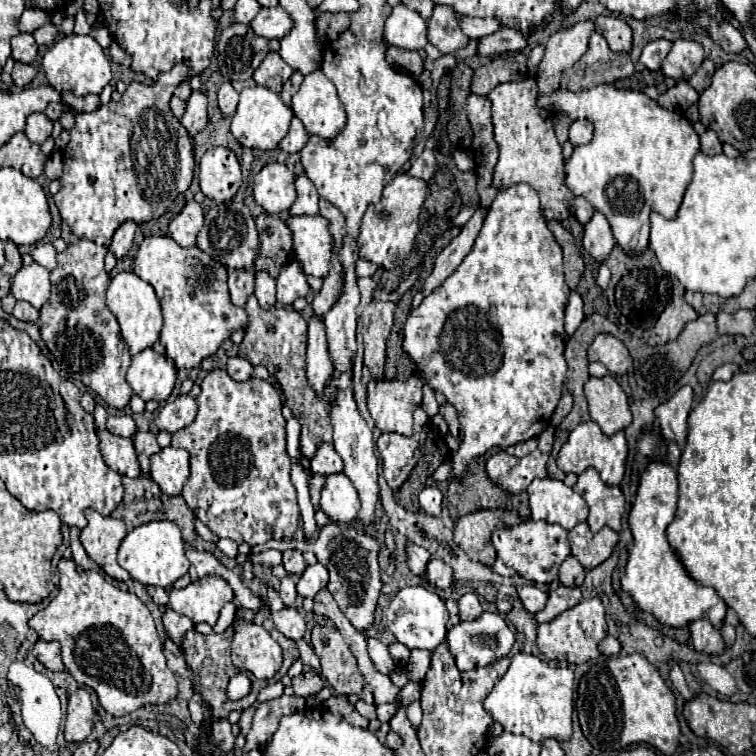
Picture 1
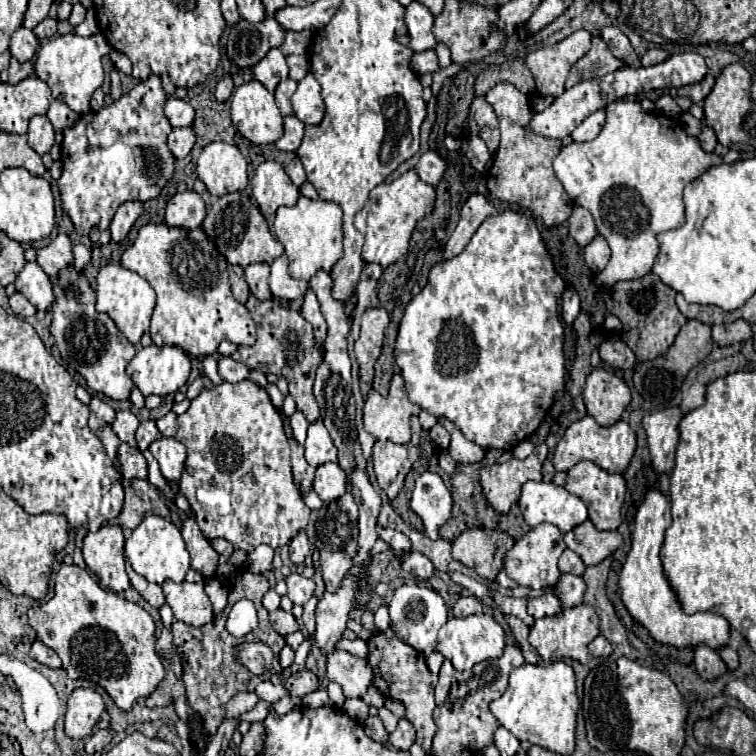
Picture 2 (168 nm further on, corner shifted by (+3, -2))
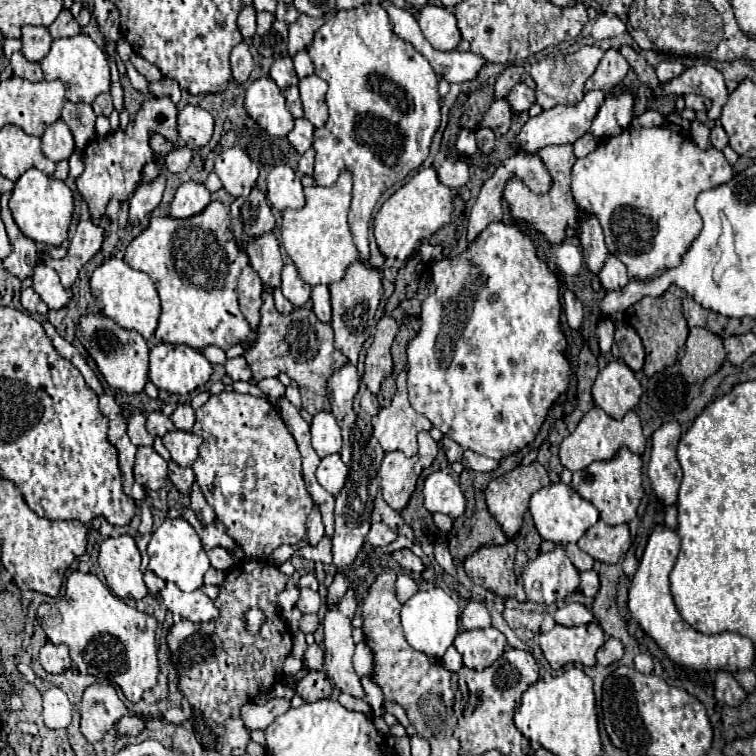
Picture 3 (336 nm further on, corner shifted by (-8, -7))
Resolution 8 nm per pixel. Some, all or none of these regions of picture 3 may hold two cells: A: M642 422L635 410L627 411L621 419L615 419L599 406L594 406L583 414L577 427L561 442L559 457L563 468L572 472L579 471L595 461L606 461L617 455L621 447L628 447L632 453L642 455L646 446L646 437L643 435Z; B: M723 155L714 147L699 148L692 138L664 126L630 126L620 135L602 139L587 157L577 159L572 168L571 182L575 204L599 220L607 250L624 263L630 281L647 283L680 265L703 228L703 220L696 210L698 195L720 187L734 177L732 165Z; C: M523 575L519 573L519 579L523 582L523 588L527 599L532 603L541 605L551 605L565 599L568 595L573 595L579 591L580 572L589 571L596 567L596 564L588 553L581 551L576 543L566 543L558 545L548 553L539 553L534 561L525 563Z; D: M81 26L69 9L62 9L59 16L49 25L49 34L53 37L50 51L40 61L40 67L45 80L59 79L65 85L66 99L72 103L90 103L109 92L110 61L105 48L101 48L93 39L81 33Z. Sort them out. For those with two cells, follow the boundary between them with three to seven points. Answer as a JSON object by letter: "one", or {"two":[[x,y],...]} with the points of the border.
{"A":"one","B":"one","C":{"two":[[564,545],[564,553],[579,572]]},"D":{"two":[[80,33],[66,36],[53,40]]}}

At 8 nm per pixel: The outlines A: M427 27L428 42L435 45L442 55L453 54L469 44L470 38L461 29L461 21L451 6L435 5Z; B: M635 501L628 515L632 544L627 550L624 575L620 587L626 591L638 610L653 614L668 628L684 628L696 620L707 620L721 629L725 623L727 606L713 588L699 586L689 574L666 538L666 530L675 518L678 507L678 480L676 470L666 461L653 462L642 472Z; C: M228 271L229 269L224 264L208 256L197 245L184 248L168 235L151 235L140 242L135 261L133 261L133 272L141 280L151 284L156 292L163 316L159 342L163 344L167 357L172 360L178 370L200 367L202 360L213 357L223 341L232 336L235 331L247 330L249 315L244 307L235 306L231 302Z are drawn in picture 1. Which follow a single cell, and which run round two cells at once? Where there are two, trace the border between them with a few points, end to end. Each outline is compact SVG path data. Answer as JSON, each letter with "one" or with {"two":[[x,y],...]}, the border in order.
{"A":"one","B":"one","C":"one"}

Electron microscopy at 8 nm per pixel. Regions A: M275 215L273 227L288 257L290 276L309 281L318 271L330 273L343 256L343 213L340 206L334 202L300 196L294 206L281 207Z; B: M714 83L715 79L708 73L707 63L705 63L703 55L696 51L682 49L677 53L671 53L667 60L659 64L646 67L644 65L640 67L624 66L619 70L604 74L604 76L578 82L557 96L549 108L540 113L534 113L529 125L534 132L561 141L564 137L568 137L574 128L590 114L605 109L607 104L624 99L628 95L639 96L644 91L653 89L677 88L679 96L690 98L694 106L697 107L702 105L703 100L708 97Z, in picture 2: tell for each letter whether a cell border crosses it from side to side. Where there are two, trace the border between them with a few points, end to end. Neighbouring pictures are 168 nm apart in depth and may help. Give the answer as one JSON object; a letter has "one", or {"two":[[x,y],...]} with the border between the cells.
{"A":"one","B":{"two":[[707,73],[698,81],[681,85],[677,88]]}}

